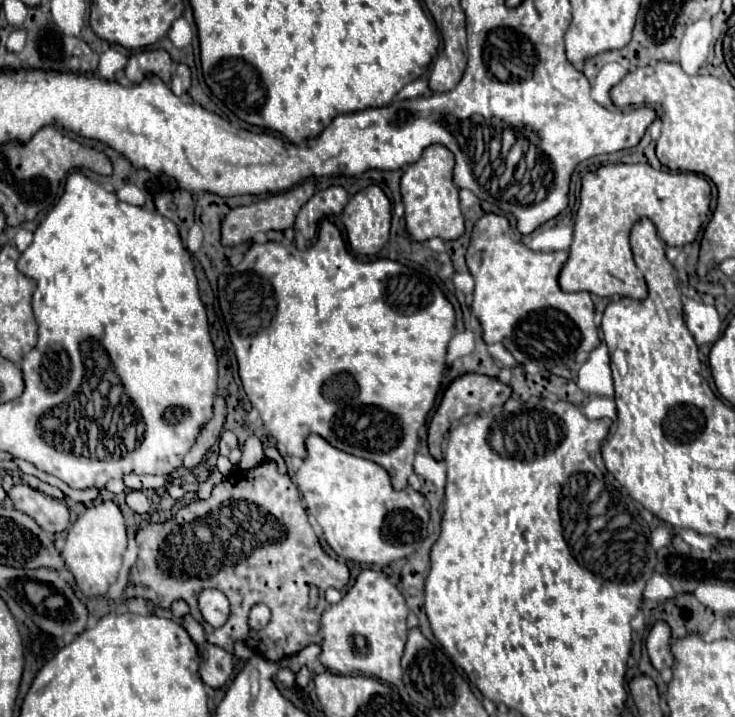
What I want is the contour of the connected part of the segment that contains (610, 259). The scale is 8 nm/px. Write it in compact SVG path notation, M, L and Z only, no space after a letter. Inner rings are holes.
M648 163L636 165L604 165L598 171L586 173L582 177L582 193L580 193L580 209L574 225L574 241L570 247L570 257L560 273L560 287L564 291L588 291L600 297L630 297L630 299L646 299L646 283L636 269L632 249L630 249L630 231L634 223L642 217L650 217L658 225L658 233L662 239L670 239L670 247L684 247L698 237L700 227L708 221L710 215L710 199L712 189L710 183L696 173L668 173L656 171Z

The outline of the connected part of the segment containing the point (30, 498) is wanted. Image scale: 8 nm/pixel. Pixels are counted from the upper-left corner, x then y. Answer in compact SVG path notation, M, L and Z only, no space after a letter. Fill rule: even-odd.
M28 483L14 485L8 497L12 499L14 509L30 515L48 533L62 533L70 523L68 507L62 501L32 489Z

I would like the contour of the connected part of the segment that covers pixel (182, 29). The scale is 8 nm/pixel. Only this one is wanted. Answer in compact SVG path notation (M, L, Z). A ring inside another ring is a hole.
M180 17L180 19L172 25L172 29L168 31L168 39L170 39L170 41L174 43L174 47L178 47L178 49L190 45L190 41L192 41L192 29L190 29L190 25L186 23L184 17Z

